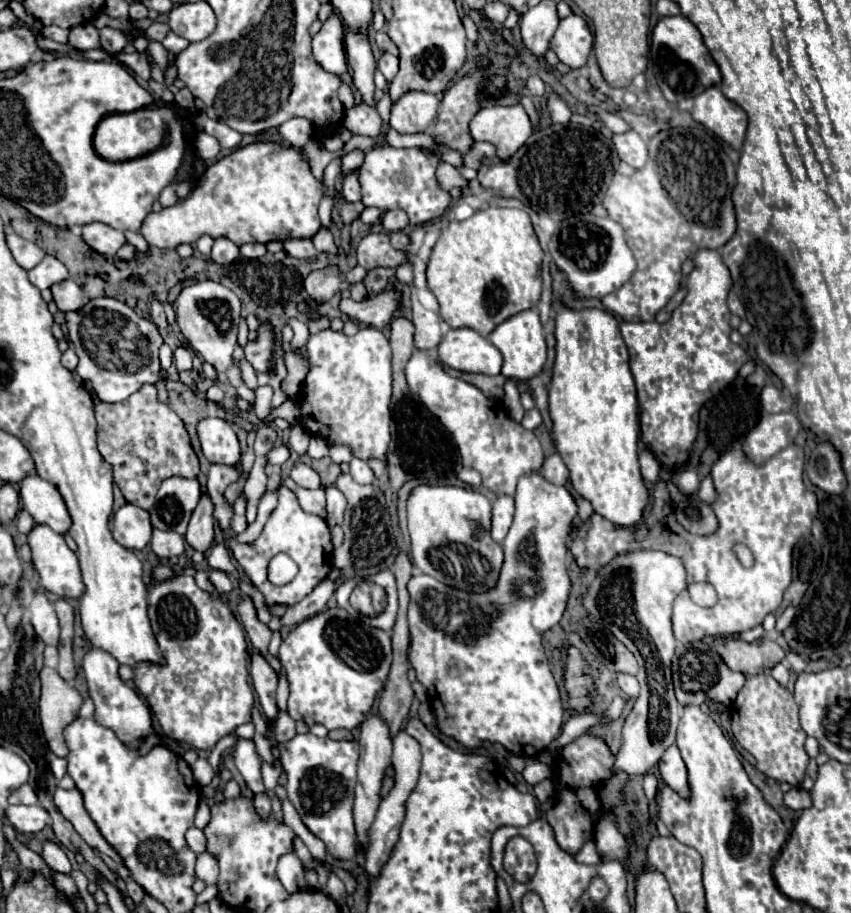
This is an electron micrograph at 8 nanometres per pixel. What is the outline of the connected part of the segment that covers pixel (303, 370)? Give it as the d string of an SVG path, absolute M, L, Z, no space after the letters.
M288 351L285 353L284 364L287 369L287 376L282 381L282 389L288 393L288 397L296 397L301 391L302 383L308 373L308 361L300 357L298 353Z

